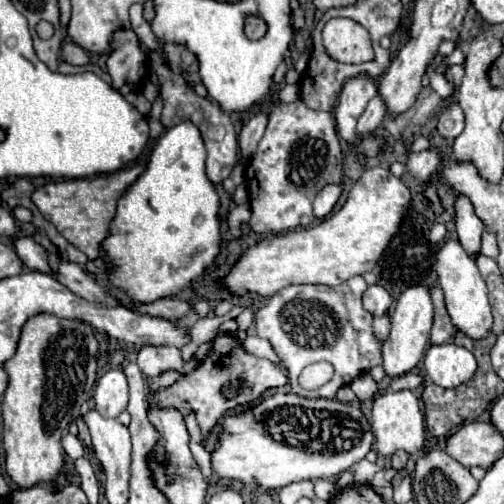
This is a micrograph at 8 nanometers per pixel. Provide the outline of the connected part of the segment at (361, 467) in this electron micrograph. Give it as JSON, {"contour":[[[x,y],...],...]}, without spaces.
{"contour":[[[360,459],[356,465],[350,467],[350,473],[354,475],[354,483],[356,485],[364,485],[364,483],[370,483],[372,475],[378,471],[380,467],[376,463],[370,463],[366,459]]]}

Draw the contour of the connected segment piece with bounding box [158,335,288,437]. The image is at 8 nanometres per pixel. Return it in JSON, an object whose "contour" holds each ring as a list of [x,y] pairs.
{"contour":[[[218,335],[212,343],[214,343],[212,355],[206,357],[196,371],[180,377],[172,387],[160,389],[158,399],[160,407],[176,407],[184,415],[190,409],[194,409],[204,437],[228,409],[242,409],[254,405],[268,387],[280,387],[288,383],[280,367],[276,367],[268,359],[248,355],[240,347],[238,339],[234,339],[232,335]]]}

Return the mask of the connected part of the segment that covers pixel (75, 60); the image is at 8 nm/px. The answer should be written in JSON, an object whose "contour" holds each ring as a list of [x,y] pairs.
{"contour":[[[68,41],[68,43],[62,45],[62,59],[66,63],[72,63],[72,65],[86,65],[88,63],[88,53],[80,45]]]}

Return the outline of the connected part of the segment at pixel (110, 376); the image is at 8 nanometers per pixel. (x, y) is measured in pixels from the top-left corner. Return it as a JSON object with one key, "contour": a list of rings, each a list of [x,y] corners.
{"contour":[[[108,369],[94,389],[96,411],[102,417],[118,417],[128,403],[128,381],[124,379],[122,369]]]}

